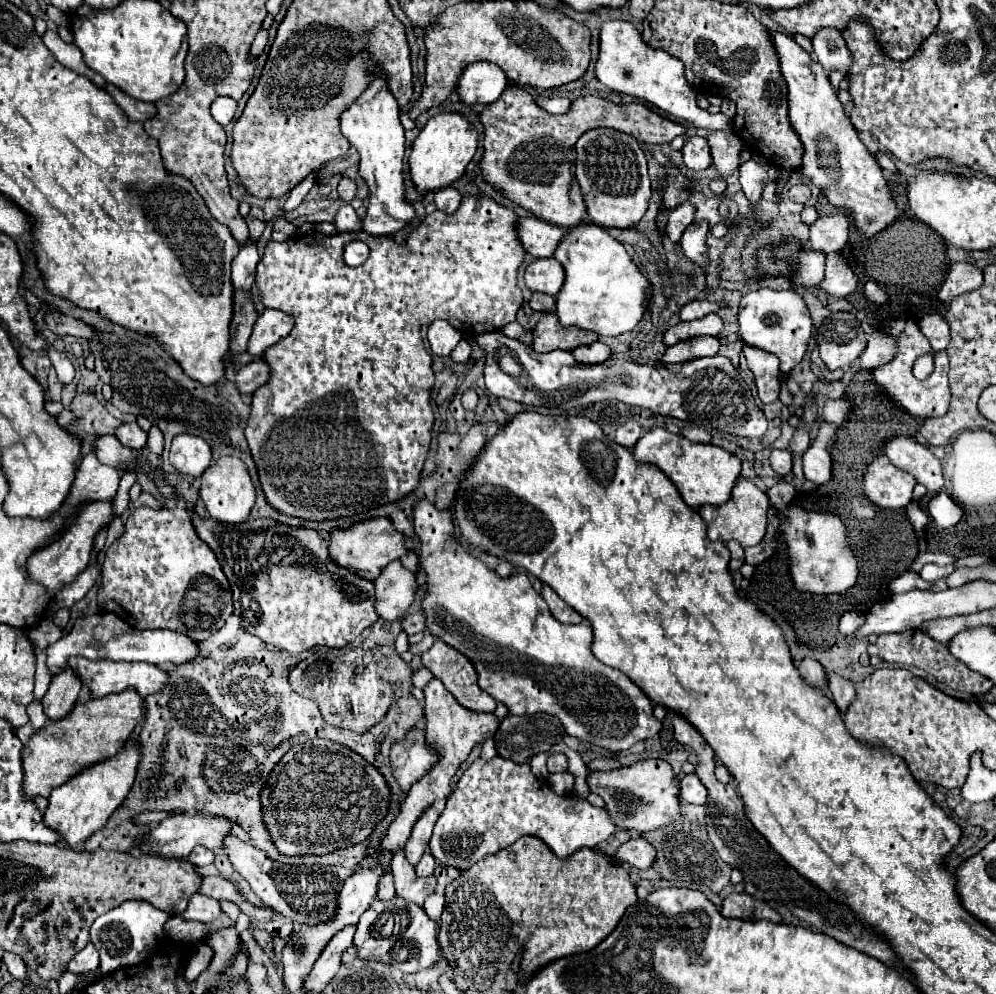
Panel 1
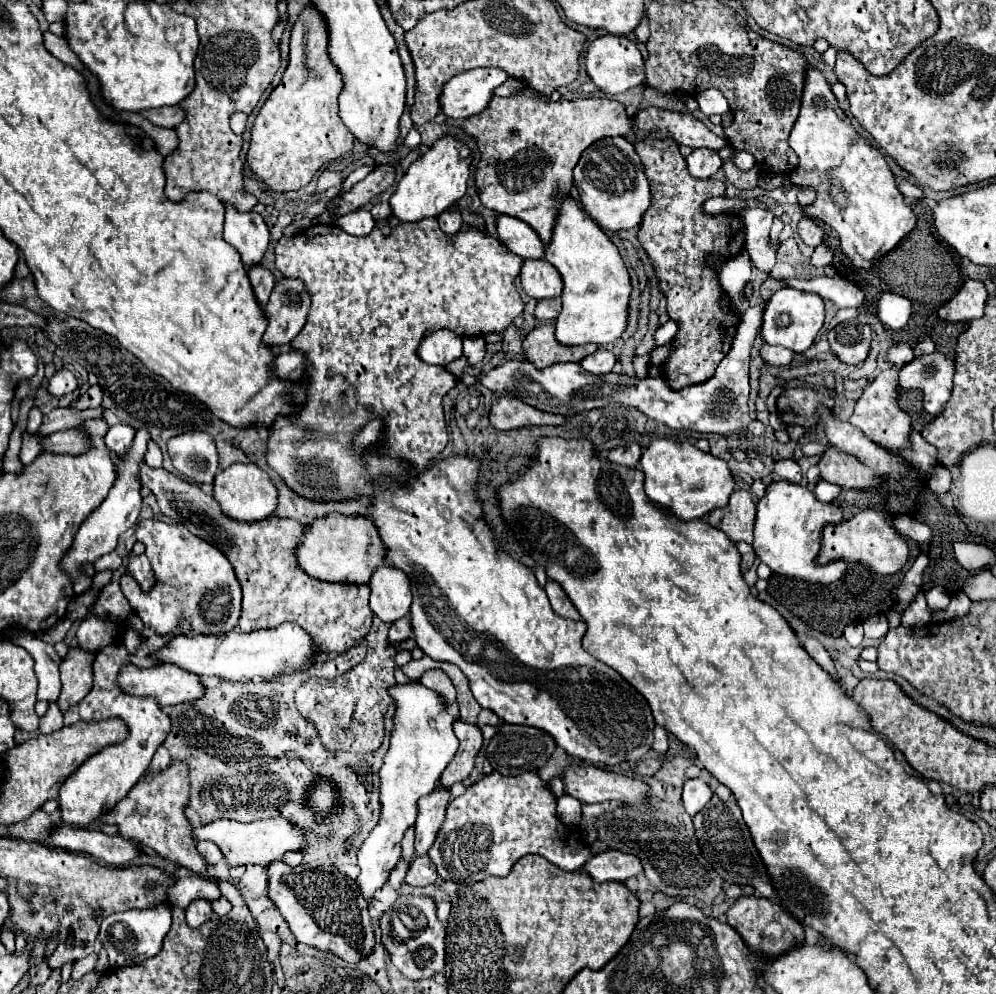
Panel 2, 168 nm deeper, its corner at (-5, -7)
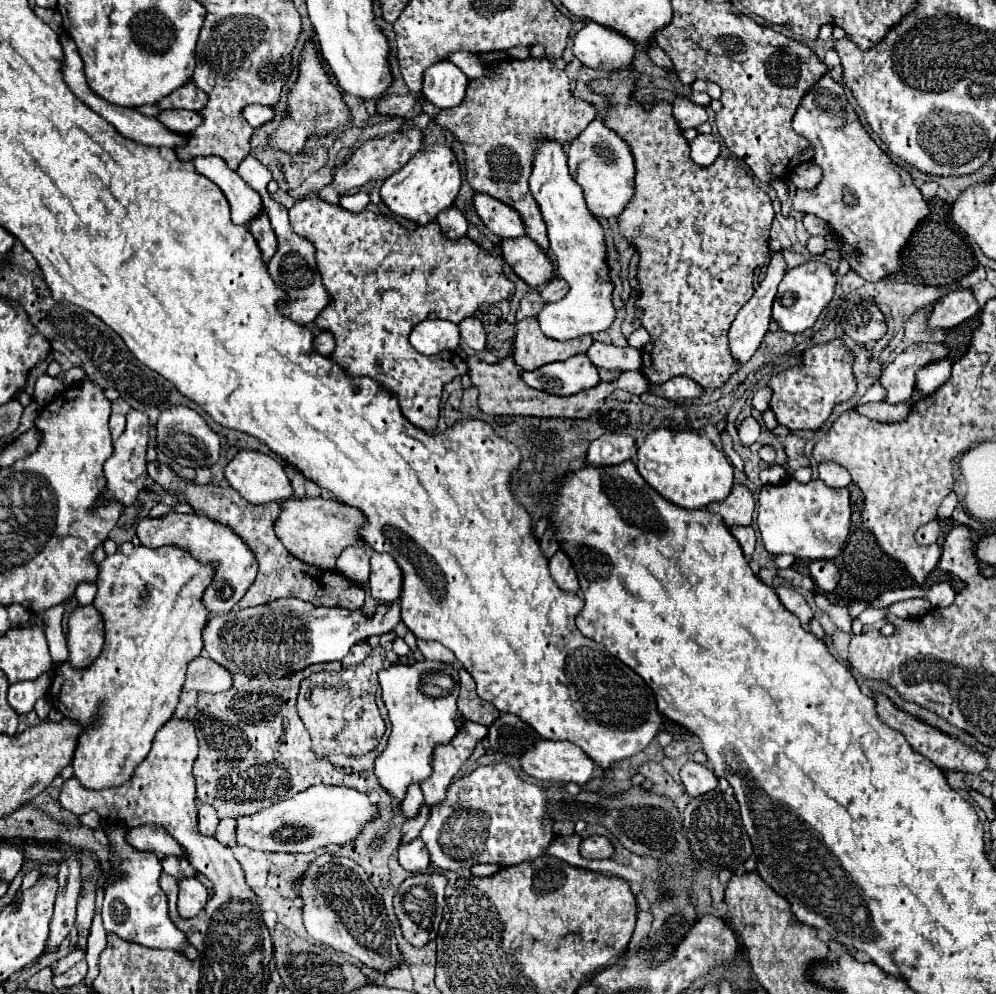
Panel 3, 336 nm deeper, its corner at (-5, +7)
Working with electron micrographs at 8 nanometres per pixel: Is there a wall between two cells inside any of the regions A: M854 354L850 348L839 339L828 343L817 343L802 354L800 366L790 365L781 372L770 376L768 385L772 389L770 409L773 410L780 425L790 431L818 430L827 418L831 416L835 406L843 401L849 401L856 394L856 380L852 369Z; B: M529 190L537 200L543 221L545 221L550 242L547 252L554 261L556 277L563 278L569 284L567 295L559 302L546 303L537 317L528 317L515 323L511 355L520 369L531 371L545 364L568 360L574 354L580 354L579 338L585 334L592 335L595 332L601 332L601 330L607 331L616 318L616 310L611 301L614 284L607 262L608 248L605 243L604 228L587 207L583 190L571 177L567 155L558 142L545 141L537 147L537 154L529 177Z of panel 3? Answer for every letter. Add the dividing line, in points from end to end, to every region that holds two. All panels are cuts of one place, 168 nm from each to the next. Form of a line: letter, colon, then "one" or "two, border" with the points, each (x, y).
A: one
B: two, border (536, 317), (540, 329), (546, 335), (561, 340), (578, 339)

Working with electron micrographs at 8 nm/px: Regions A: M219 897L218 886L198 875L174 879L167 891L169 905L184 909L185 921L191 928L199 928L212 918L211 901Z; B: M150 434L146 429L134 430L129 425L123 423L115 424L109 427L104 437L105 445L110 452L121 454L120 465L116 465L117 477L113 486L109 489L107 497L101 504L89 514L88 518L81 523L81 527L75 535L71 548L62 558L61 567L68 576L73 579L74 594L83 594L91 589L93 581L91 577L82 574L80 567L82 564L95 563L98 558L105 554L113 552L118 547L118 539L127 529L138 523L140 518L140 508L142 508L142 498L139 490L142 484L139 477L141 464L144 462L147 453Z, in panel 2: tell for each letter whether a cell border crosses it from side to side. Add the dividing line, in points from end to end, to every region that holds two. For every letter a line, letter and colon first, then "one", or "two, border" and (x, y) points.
A: two, border (210, 901), (204, 898), (197, 898), (186, 909)
B: two, border (135, 430), (128, 449), (122, 455)

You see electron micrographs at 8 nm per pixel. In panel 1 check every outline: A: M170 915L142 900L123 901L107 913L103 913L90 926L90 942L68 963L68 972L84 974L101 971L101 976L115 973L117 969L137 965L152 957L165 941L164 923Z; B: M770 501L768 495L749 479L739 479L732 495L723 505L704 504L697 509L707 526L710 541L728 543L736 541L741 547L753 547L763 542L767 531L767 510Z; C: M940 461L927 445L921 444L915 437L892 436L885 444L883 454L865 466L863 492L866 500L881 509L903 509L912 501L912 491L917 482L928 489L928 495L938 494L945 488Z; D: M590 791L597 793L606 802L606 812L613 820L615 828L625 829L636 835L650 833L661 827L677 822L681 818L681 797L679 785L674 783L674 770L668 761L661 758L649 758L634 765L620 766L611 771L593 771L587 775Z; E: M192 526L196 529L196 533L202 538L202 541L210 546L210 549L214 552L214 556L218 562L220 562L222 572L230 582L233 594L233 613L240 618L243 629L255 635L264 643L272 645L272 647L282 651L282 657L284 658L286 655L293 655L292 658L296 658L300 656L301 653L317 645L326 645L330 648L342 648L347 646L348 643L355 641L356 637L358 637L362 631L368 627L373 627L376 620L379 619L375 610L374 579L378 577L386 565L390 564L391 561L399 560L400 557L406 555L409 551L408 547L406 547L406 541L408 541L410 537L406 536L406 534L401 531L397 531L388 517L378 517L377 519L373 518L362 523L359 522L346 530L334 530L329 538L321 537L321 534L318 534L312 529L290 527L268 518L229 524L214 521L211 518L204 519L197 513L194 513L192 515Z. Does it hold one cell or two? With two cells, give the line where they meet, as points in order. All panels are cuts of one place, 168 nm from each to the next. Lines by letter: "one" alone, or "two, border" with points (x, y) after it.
A: two, border (90, 941), (98, 951), (99, 969)
B: one
C: two, border (883, 454), (898, 468), (908, 472), (916, 482)
D: one
E: two, border (329, 538), (327, 550), (334, 560), (342, 566), (351, 569), (359, 576), (373, 581)

